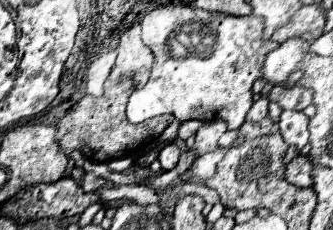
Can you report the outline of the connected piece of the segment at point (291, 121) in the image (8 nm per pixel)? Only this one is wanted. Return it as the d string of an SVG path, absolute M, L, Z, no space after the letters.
M282 111L278 127L284 141L294 145L296 153L300 155L302 147L308 143L308 117L300 111Z

